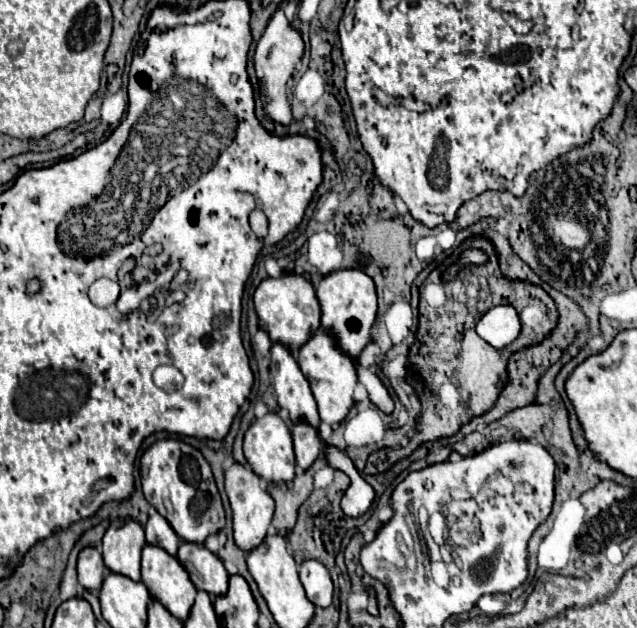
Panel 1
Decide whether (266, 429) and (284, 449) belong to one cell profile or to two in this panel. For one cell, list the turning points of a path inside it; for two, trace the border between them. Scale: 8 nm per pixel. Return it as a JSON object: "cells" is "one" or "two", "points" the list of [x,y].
{"cells":"one","points":[[287,447]]}

